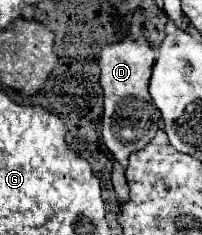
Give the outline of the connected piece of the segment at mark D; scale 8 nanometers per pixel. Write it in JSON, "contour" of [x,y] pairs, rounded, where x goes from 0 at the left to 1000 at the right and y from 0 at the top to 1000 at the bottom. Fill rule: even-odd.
{"contour":[[[609,166],[550,183],[500,209],[490,294],[500,294],[500,370],[520,387],[520,472],[510,472],[510,609],[550,643],[550,660],[629,711],[629,668],[688,634],[708,634],[757,583],[787,540],[807,540],[807,506],[748,413],[728,396],[728,353],[748,328],[748,285],[767,268],[767,209],[728,166]]]}

